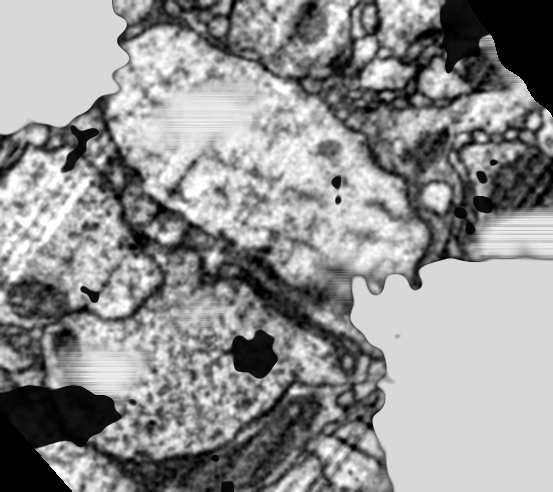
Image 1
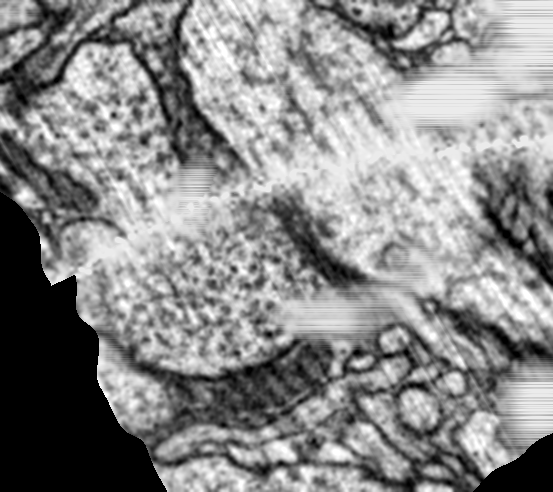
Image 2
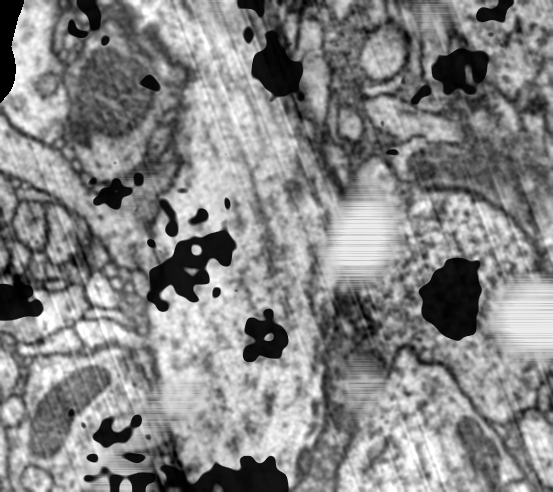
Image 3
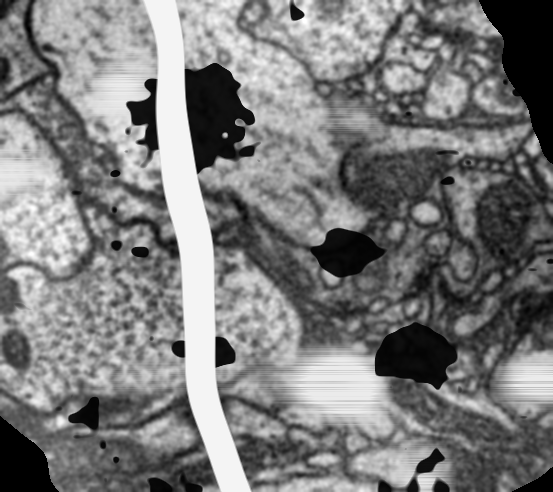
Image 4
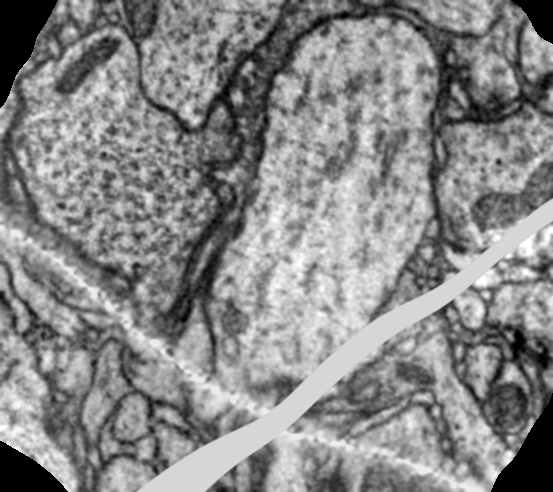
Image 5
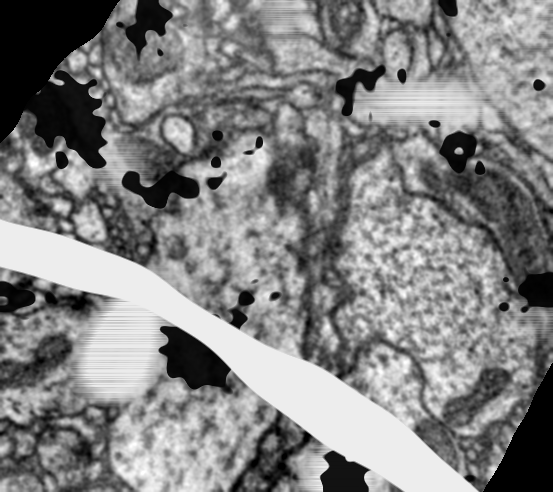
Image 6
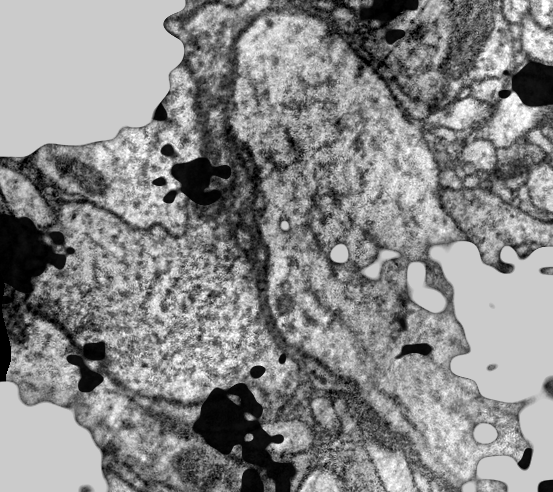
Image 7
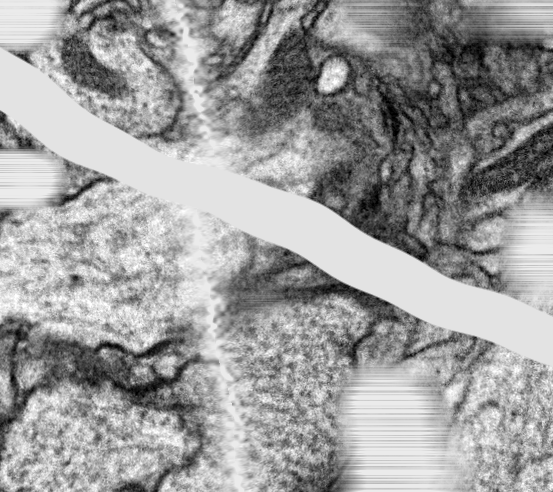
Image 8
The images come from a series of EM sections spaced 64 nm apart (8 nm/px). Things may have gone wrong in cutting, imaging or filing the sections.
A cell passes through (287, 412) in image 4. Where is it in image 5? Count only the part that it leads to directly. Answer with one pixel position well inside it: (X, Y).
(109, 386)

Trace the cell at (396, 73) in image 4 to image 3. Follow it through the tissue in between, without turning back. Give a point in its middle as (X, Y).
(100, 291)

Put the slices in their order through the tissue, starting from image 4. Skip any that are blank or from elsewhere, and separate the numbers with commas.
4, 8, 6, 1, 5, 2, 3, 7

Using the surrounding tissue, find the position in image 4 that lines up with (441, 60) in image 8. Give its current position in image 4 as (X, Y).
(498, 298)

